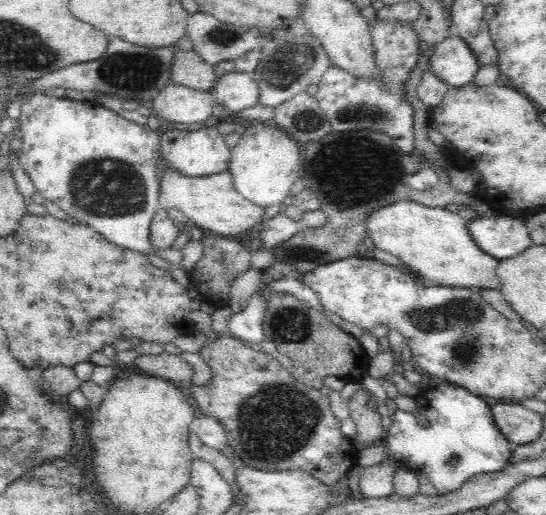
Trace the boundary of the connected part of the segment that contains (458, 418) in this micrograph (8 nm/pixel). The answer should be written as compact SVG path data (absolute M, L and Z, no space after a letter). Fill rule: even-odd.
M436 382L433 387L419 391L415 395L416 410L414 412L399 409L395 404L395 398L386 397L385 406L388 408L392 426L385 433L382 441L389 446L391 458L409 470L425 474L439 494L448 494L455 491L473 475L493 473L503 469L509 464L509 456L513 451L509 447L507 438L492 420L489 400L477 397L469 391L458 385L455 387L453 384ZM415 412L421 413L427 419L427 423L429 423L427 427L419 425ZM455 454L459 455L459 461L457 461L457 465L450 465L450 457Z

